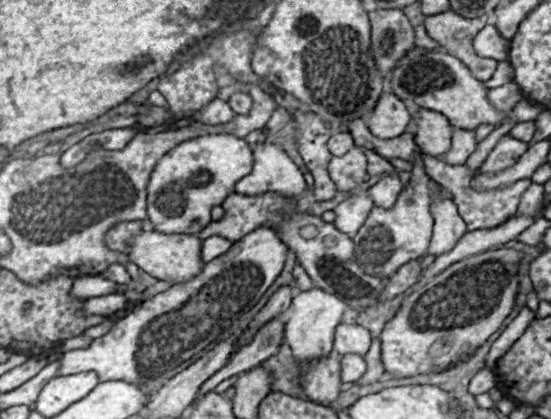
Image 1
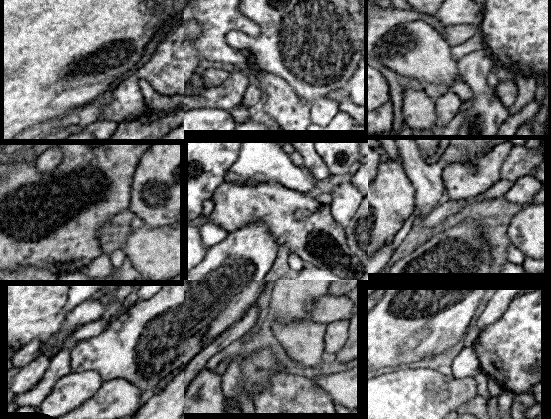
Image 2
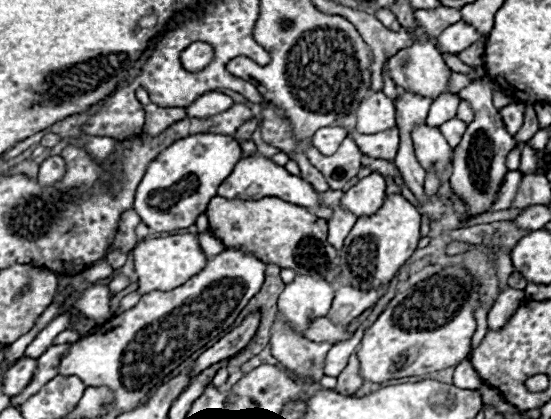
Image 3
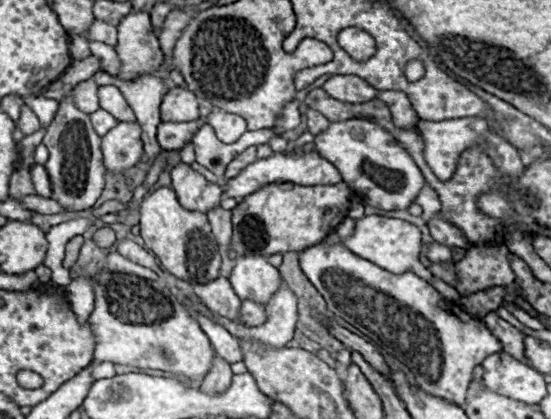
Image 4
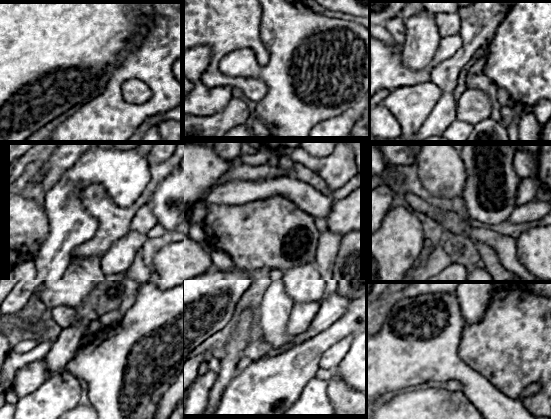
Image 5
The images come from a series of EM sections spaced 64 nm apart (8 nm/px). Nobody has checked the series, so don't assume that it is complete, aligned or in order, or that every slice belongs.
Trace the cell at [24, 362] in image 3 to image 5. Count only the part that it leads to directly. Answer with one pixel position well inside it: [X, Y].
[28, 378]

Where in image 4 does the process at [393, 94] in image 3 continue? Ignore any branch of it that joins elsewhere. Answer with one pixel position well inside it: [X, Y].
[176, 20]

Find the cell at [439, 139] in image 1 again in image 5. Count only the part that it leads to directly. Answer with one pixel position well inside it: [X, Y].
[441, 170]

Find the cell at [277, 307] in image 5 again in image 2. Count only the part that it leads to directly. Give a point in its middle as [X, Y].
[304, 342]

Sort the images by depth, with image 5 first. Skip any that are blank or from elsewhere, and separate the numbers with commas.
5, 4, 3, 2, 1

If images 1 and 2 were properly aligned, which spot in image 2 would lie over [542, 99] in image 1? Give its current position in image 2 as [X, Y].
[518, 61]

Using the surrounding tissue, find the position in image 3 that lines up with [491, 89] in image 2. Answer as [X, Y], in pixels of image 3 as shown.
[495, 117]

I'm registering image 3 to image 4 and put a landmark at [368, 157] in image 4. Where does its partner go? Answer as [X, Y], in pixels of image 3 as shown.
[188, 174]

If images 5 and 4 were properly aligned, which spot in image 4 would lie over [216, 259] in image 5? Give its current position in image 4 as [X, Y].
[335, 240]

